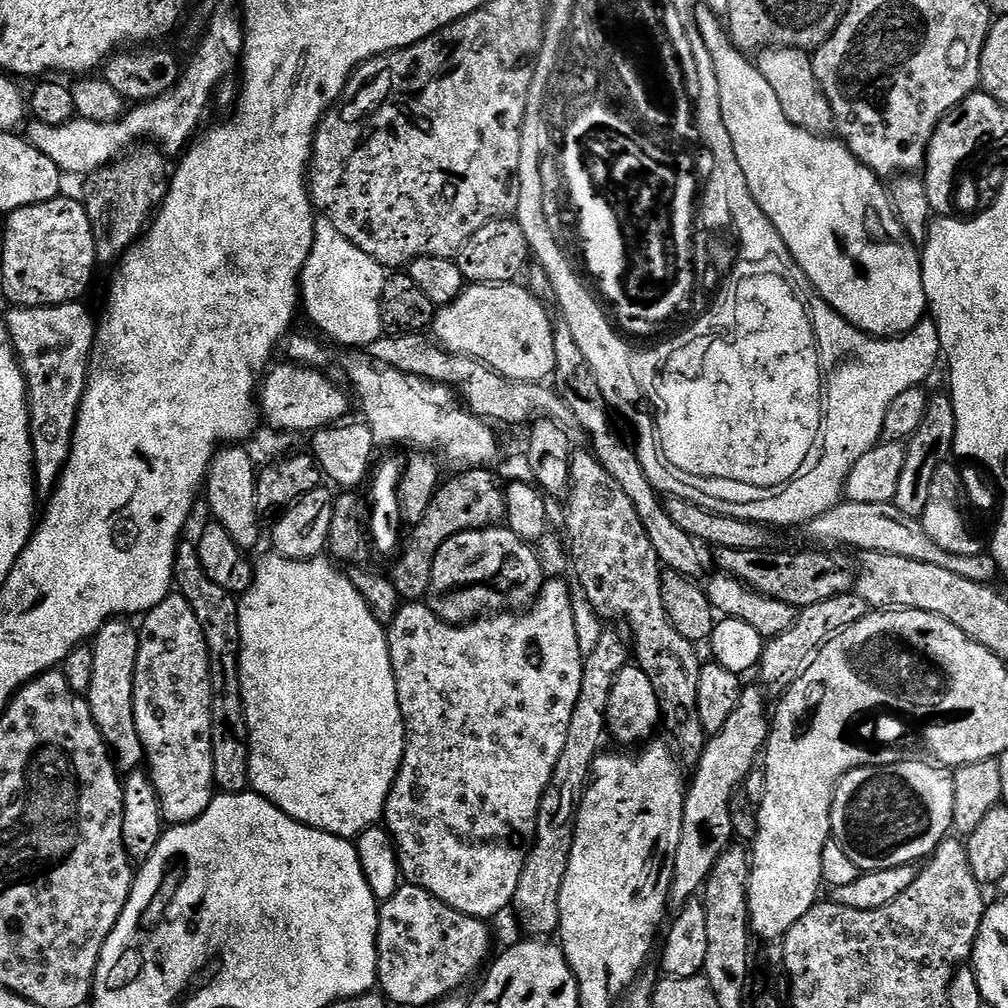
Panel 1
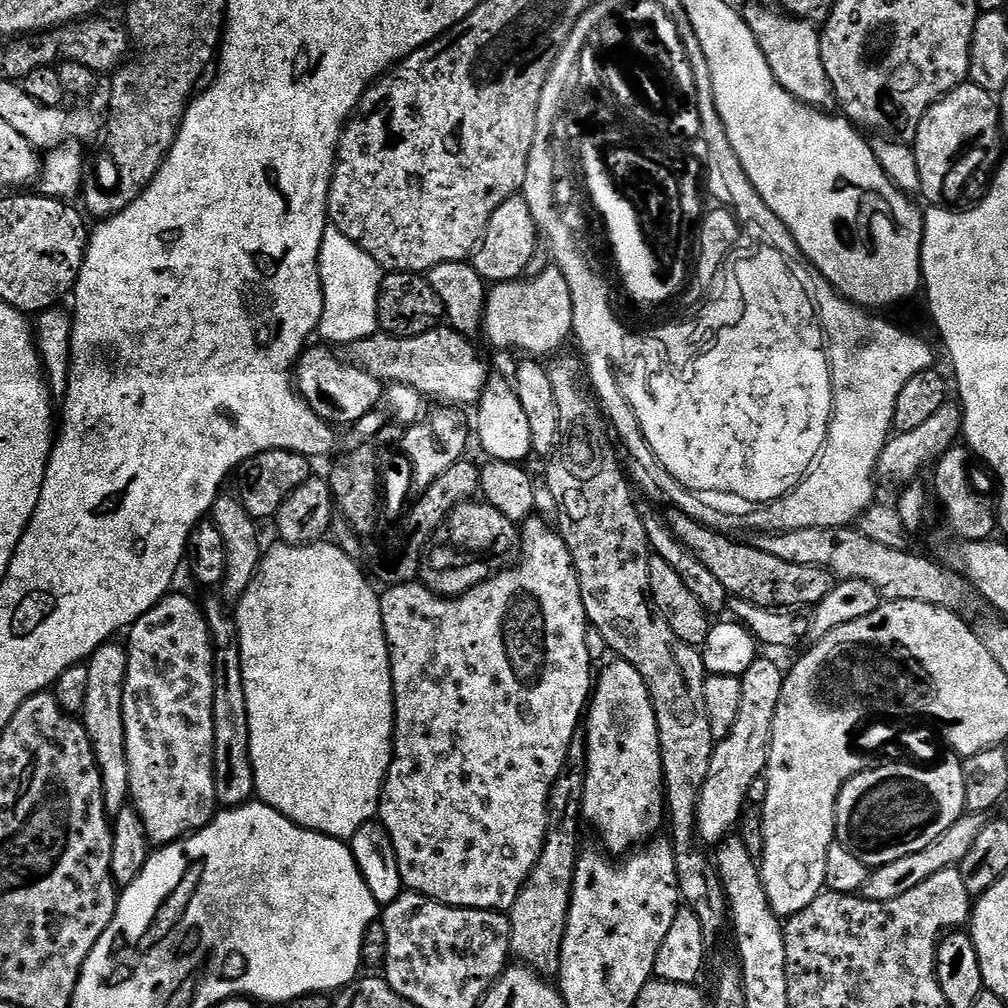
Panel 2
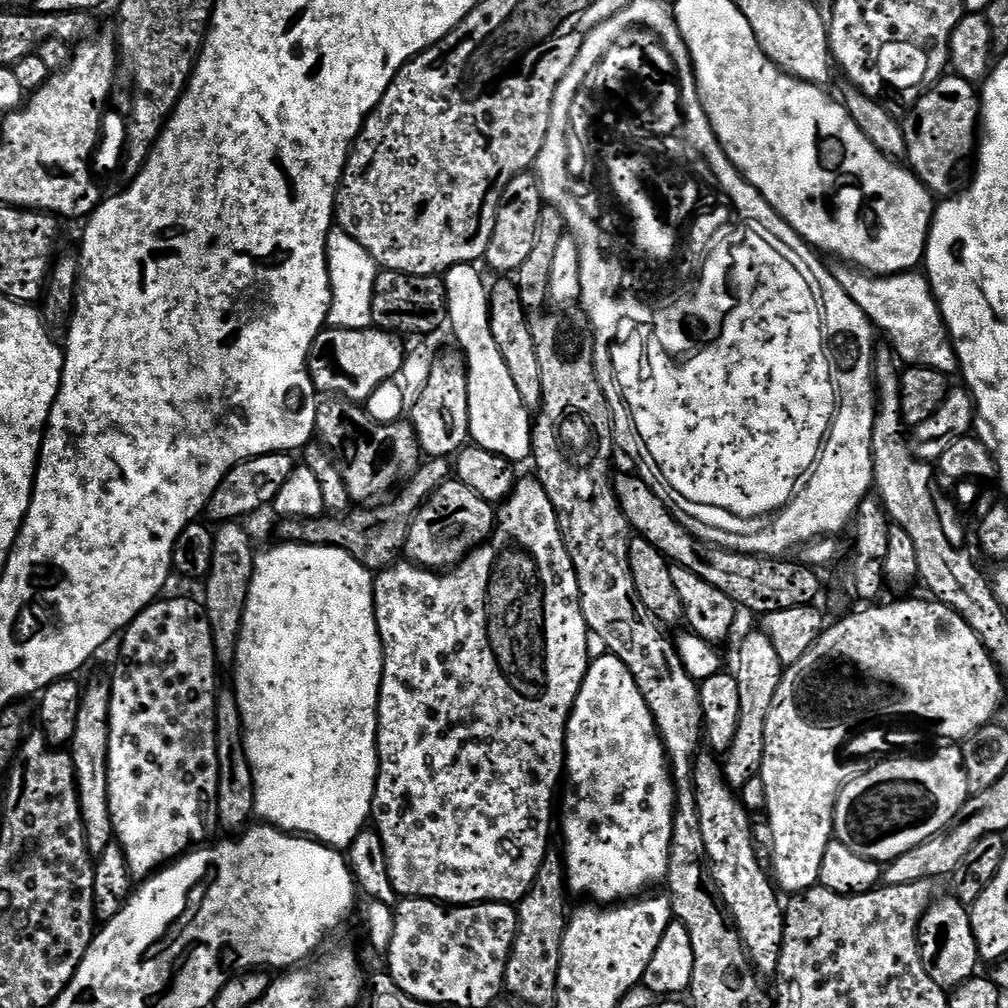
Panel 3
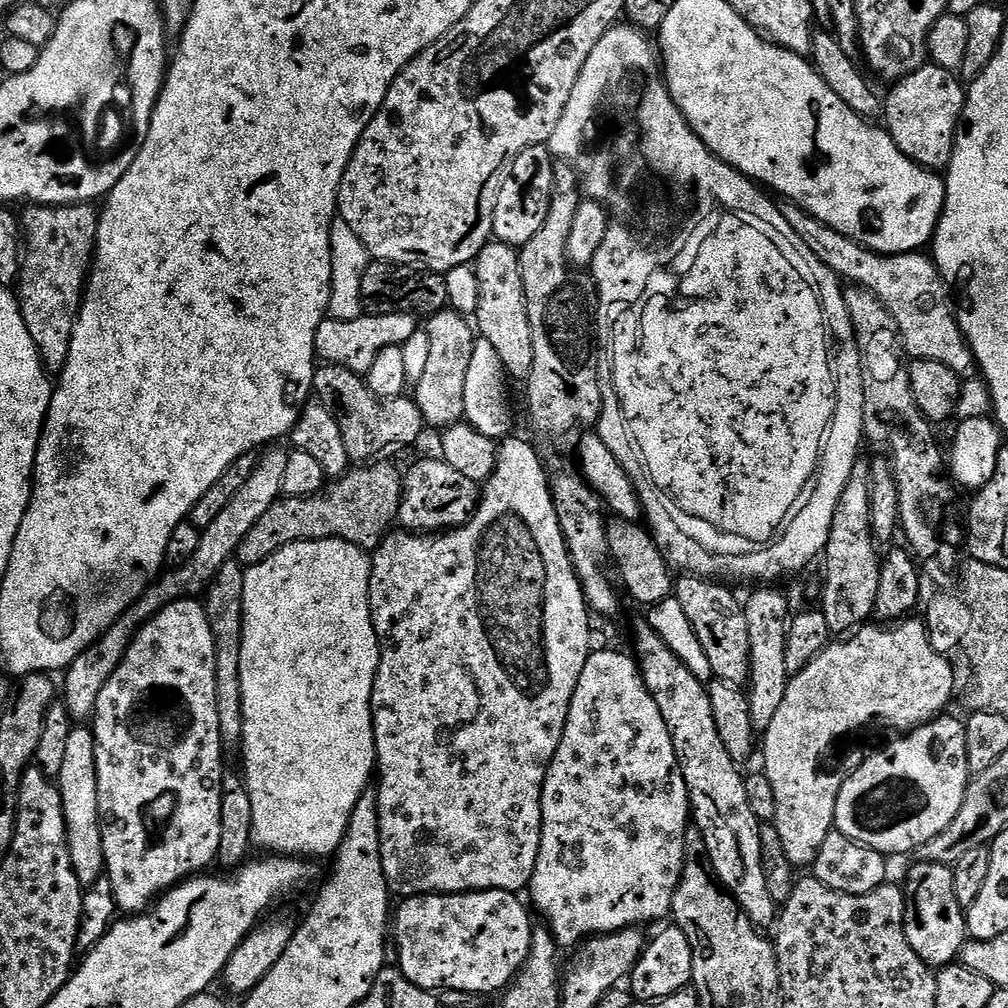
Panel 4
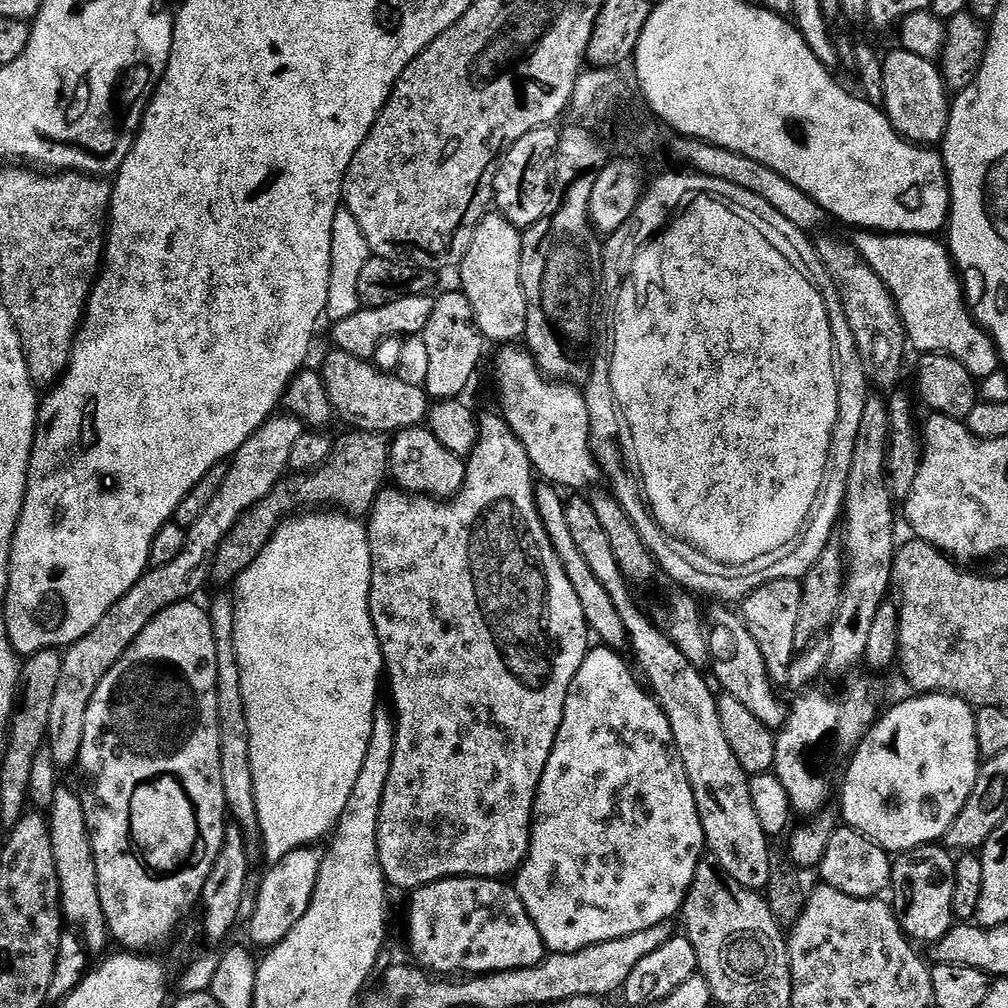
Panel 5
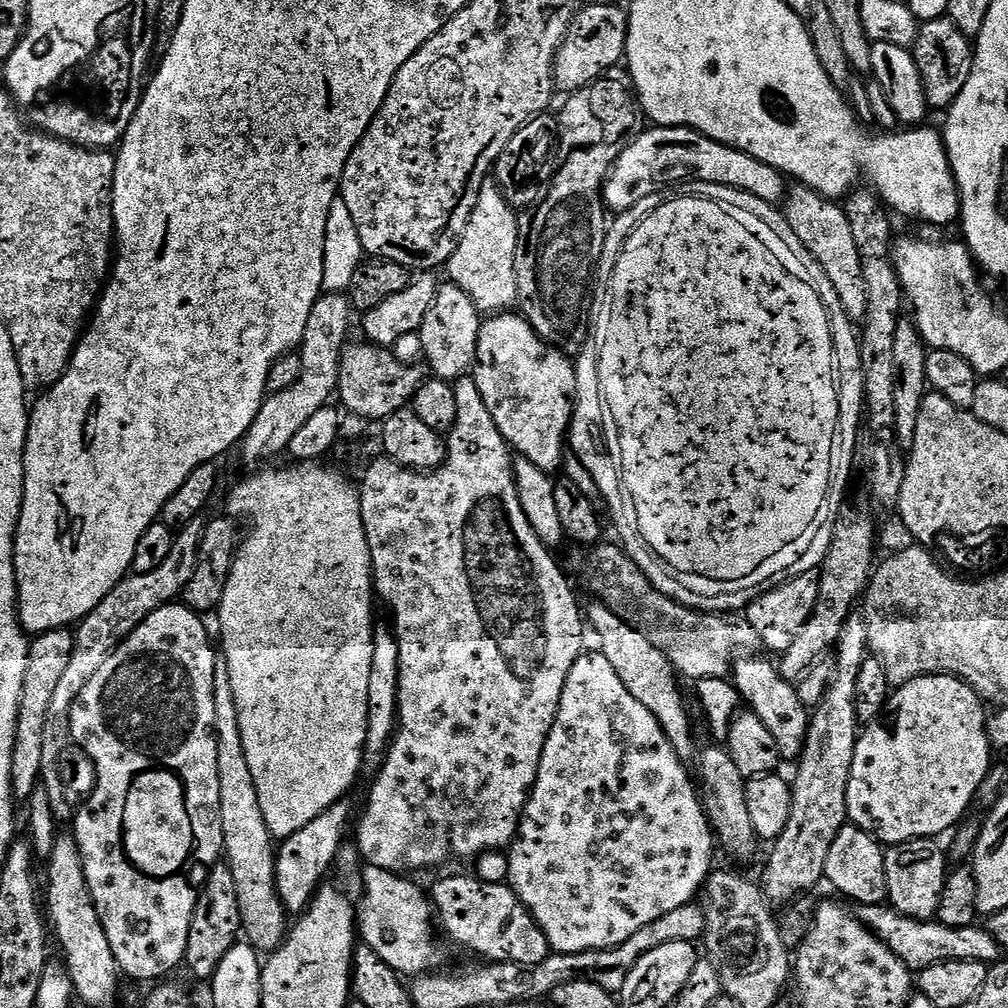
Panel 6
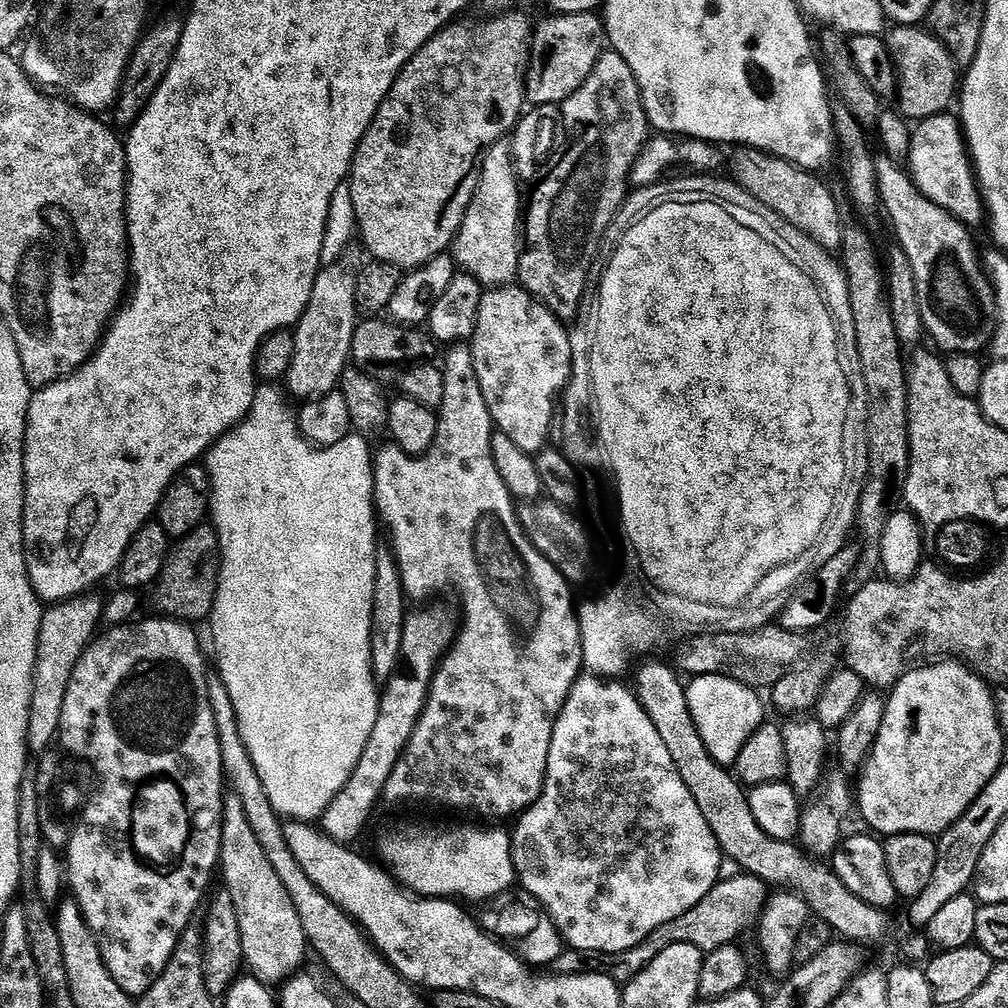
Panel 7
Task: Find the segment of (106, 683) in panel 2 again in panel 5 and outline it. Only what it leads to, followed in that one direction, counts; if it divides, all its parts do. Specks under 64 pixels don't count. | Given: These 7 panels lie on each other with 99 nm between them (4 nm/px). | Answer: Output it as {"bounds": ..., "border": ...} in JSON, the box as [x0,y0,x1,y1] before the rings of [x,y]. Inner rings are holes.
{"bounds":[48,786,110,954],"border":[[[61,786],[58,794],[54,794],[48,825],[54,846],[54,864],[58,866],[60,879],[60,909],[63,910],[65,921],[69,925],[78,926],[78,931],[83,936],[89,953],[96,954],[110,944],[110,933],[102,910],[98,866],[94,862],[92,832],[88,828],[86,804],[83,804],[68,789],[68,786]]]}

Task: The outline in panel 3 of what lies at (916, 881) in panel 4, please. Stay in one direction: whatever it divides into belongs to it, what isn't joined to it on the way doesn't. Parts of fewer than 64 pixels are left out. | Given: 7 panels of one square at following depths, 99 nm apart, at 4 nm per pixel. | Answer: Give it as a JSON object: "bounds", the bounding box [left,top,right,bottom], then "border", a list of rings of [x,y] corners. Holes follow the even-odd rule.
{"bounds":[918,896,981,990],"border":[[[945,896],[945,900],[937,899],[929,903],[928,910],[920,921],[918,939],[922,966],[926,966],[926,974],[930,974],[930,978],[934,978],[940,988],[951,990],[971,976],[977,975],[976,964],[981,963],[981,958],[972,929],[971,911],[955,896]]]}

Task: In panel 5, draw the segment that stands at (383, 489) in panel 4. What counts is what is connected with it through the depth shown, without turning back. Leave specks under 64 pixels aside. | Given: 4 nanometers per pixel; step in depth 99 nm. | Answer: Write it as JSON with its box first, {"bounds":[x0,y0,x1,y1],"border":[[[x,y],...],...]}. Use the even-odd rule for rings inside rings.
{"bounds":[211,430,390,586],"border":[[[348,430],[345,433],[340,441],[337,439],[333,443],[330,458],[322,467],[303,474],[285,475],[284,479],[278,482],[278,486],[274,486],[274,490],[270,494],[266,494],[266,498],[262,498],[262,502],[258,502],[249,512],[245,512],[239,524],[234,526],[234,530],[230,530],[230,534],[216,552],[216,557],[212,563],[211,579],[213,581],[217,580],[220,586],[235,585],[236,581],[240,579],[240,575],[254,562],[254,558],[258,558],[258,554],[262,554],[266,550],[270,538],[280,529],[281,524],[305,510],[339,509],[339,511],[350,516],[367,517],[368,513],[372,511],[378,494],[385,487],[390,476],[388,467],[389,441],[378,432]]]}

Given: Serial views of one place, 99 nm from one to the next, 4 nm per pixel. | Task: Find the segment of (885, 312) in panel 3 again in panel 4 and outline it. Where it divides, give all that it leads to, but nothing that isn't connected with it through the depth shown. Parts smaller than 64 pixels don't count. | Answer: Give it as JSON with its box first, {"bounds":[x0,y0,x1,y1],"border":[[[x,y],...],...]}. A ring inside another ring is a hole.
{"bounds":[779,202,978,382],"border":[[[784,202],[779,205],[779,209],[786,222],[790,222],[792,229],[806,242],[806,246],[814,250],[814,258],[823,262],[836,277],[845,281],[848,279],[855,287],[875,292],[890,310],[894,322],[898,322],[900,336],[912,360],[942,362],[942,366],[950,366],[950,370],[954,370],[954,374],[958,374],[964,382],[977,379],[978,369],[972,347],[968,345],[956,320],[953,297],[935,259],[928,257],[927,260],[920,252],[883,256],[881,252],[871,252],[858,242],[846,238],[846,234],[838,234],[838,230],[826,226],[826,222],[818,222],[818,218],[797,204]]]}

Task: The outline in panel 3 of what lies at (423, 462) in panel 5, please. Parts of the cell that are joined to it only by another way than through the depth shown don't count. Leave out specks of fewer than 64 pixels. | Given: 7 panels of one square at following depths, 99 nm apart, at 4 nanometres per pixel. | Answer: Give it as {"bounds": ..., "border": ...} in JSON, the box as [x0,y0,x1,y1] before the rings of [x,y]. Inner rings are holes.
{"bounds":[406,478,497,570],"border":[[[450,478],[416,513],[408,536],[406,556],[413,564],[429,570],[447,570],[460,563],[492,535],[497,509],[486,498],[474,494],[470,486]]]}

